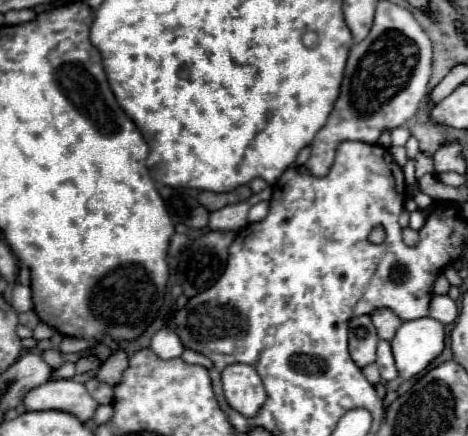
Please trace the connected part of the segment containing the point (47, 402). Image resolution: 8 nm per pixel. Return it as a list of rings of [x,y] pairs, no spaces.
[[[48,380],[46,384],[32,388],[24,396],[24,406],[26,406],[26,410],[64,410],[64,412],[74,414],[76,418],[78,418],[80,410],[84,410],[84,414],[90,414],[90,416],[94,412],[92,396],[86,390],[78,390],[78,382],[74,382],[74,380]]]

